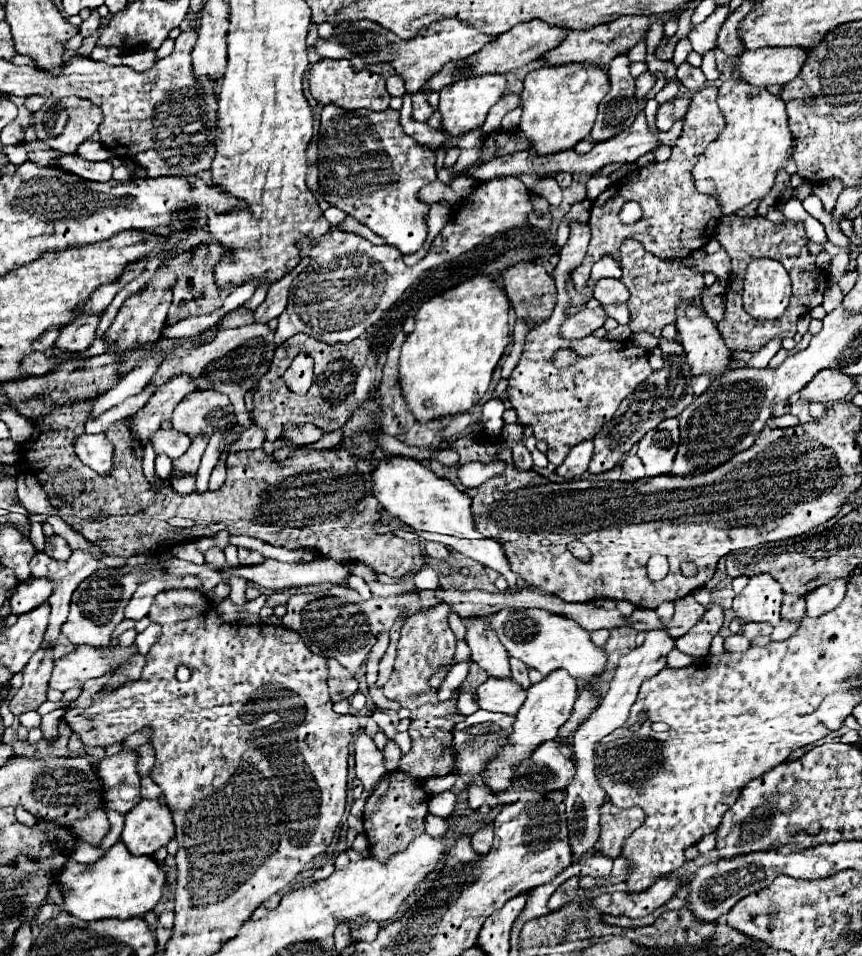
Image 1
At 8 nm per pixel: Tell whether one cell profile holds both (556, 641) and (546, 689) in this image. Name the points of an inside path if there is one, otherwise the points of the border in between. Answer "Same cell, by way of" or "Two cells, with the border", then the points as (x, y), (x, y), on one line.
Two cells, with the border (544, 677), (547, 677), (549, 672), (564, 669), (573, 678), (577, 679)

